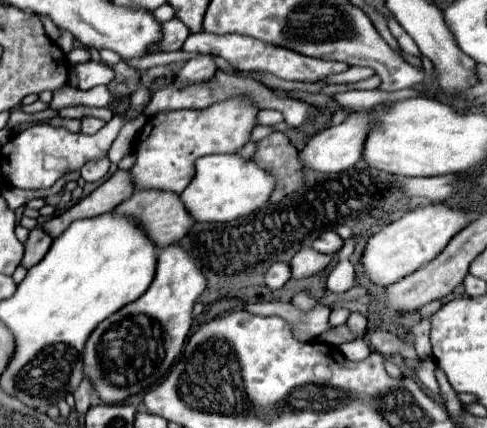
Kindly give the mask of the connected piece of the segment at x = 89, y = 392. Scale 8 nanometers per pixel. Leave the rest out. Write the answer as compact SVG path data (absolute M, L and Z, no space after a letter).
M82 378L80 386L78 386L76 392L74 392L74 398L76 398L76 410L78 410L78 412L86 412L86 410L92 406L92 402L94 402L92 396L94 396L94 386L90 384L90 380Z

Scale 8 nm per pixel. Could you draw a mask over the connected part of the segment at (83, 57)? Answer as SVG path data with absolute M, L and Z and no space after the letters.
M86 47L74 48L69 54L67 54L67 59L70 64L83 63L90 60L91 54L90 50Z

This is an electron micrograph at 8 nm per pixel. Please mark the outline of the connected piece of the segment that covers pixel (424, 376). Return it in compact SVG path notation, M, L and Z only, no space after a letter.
M422 360L422 366L420 366L420 370L416 372L416 376L420 378L420 382L432 392L432 394L436 394L436 396L440 396L442 398L442 394L440 394L440 388L438 388L438 382L436 382L436 376L434 376L434 360Z

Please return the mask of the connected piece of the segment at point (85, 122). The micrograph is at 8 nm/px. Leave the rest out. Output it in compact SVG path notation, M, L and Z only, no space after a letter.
M82 118L80 122L82 122L82 126L80 126L82 134L96 134L106 124L100 118Z

